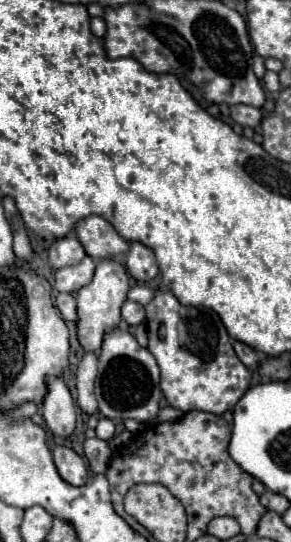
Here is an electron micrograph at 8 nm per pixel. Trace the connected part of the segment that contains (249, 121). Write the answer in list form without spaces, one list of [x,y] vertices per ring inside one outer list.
[[[237,104],[231,108],[231,118],[241,124],[241,126],[249,126],[249,128],[257,128],[261,122],[261,110],[255,106],[245,106],[245,104]]]

